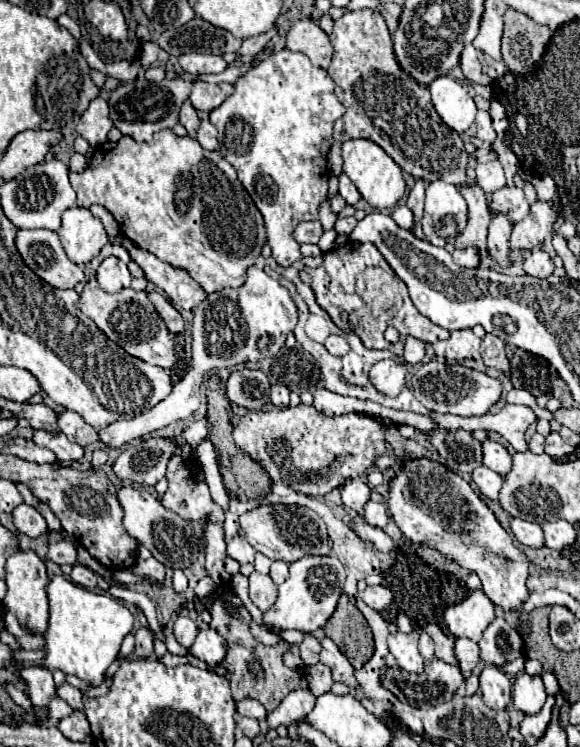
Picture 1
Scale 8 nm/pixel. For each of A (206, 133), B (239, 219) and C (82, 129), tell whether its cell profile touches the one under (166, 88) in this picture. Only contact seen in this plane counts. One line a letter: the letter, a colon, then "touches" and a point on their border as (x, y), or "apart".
A: apart
B: touches (146, 141)
C: touches (108, 111)

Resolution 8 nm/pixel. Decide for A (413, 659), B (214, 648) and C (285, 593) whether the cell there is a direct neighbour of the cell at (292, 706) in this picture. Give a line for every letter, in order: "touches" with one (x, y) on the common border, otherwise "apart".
A: apart
B: apart
C: apart

